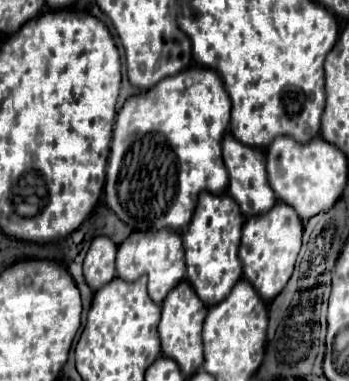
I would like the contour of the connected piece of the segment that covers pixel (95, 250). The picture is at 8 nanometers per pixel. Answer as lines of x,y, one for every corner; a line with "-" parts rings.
99,235
93,239
83,261
85,281
93,291
97,291
115,277
115,253
117,245
109,237

